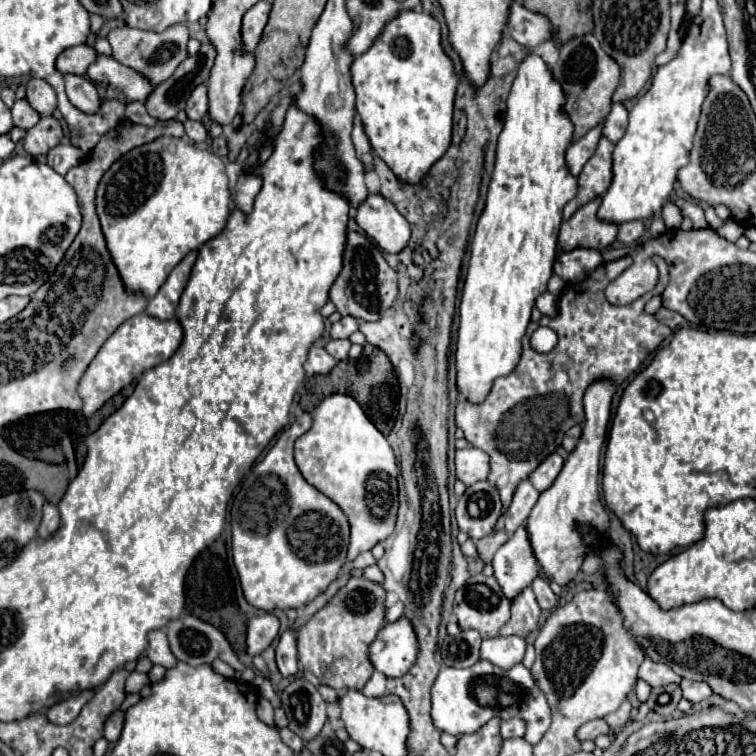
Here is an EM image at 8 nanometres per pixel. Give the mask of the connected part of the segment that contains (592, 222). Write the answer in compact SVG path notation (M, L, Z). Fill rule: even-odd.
M593 199L561 225L557 239L559 251L571 251L577 247L605 251L617 239L619 227L611 223L599 223L597 209L599 209L599 199Z

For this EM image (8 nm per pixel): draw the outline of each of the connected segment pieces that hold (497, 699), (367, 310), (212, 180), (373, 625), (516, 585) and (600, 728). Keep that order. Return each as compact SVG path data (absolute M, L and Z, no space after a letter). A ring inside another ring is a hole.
M477 661L467 669L441 667L431 687L431 717L439 731L457 737L477 731L491 717L519 717L527 725L525 739L531 745L537 745L551 725L551 709L547 707L547 699L543 699L543 693L539 691L531 671L523 665L515 665L511 671L503 671L501 667L495 667L487 661Z
M349 231L343 269L329 291L329 299L337 305L341 315L351 315L363 321L379 321L397 297L397 273L387 265L379 247L361 233Z
M175 137L129 151L111 165L97 189L97 215L123 287L147 299L189 251L223 231L229 213L225 163L211 151Z
M351 577L347 585L323 609L319 609L299 631L297 647L299 661L305 671L311 671L323 685L333 689L361 691L373 675L369 645L385 625L385 589L363 577Z
M519 527L515 535L493 557L495 579L499 581L505 597L513 601L523 593L539 575L535 555L531 555L531 543L527 543L525 527Z
M595 719L591 723L585 723L581 729L579 729L579 739L585 741L585 739L595 739L599 735L609 735L611 733L611 727L605 723L605 719Z

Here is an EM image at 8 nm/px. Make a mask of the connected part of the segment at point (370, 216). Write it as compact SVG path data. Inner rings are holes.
M369 195L357 209L355 221L387 253L399 253L409 243L411 227L407 219L381 195Z

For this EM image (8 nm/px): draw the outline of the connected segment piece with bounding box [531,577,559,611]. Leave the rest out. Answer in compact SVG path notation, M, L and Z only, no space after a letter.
M537 577L531 587L533 587L533 591L535 591L535 595L537 595L537 603L539 603L539 607L541 607L543 611L551 611L551 609L557 607L559 599L553 595L553 591L551 591L547 579Z

